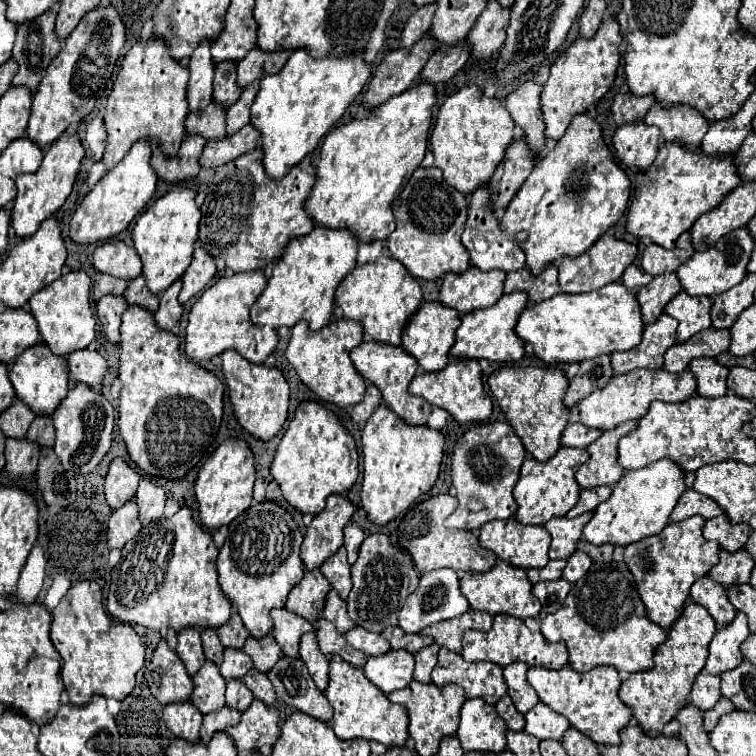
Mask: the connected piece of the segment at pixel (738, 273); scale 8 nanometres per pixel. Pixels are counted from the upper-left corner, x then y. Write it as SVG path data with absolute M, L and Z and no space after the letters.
M747 227L735 229L727 235L723 235L715 247L709 247L707 251L699 251L695 253L687 263L683 263L677 269L677 277L683 285L683 291L687 291L689 295L707 295L707 297L715 297L727 289L731 289L733 285L737 285L739 281L745 279L747 275L747 263L751 259L755 247L755 239L751 237Z

